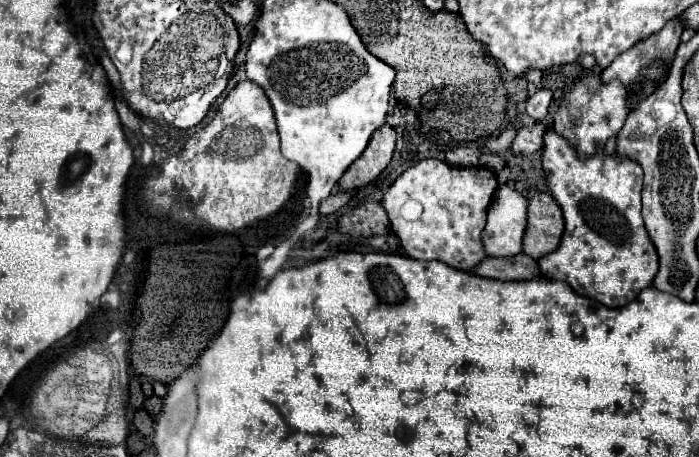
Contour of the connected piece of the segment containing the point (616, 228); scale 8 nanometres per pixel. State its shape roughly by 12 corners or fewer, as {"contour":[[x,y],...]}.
{"contour":[[547,130],[565,214],[541,272],[609,308],[653,286],[643,170]]}

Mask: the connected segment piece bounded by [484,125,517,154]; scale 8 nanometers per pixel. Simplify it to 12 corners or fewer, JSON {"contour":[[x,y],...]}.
{"contour":[[509,125],[498,138],[484,145],[496,154],[508,151],[517,128]]}

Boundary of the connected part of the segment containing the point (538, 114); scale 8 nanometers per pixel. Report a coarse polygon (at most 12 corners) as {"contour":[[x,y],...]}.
{"contour":[[537,90],[527,100],[527,114],[543,120],[553,100],[551,90]]}

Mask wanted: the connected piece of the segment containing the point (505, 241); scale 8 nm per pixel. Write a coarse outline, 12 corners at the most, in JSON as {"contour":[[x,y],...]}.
{"contour":[[501,184],[489,206],[489,256],[515,256],[527,230],[527,198]]}

